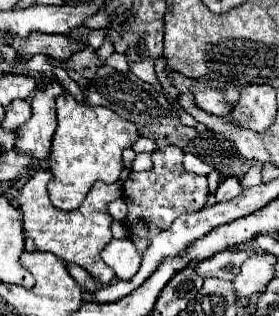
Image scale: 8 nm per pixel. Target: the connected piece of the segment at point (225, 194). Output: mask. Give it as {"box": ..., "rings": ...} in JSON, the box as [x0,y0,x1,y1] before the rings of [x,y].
{"box":[216,177,242,201],"rings":[[[226,177],[218,189],[216,189],[216,199],[218,201],[230,201],[232,197],[238,197],[242,193],[242,185],[240,185],[240,179],[238,177]]]}

